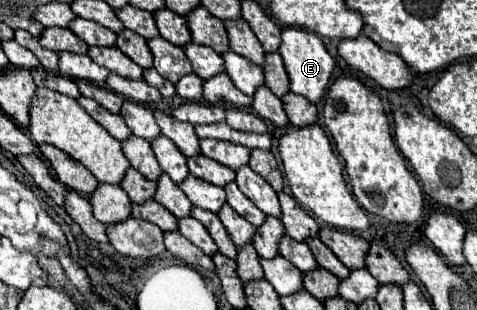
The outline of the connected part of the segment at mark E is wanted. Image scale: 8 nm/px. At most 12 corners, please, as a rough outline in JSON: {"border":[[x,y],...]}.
{"border":[[282,29],[290,91],[318,103],[334,73],[320,37]]}

